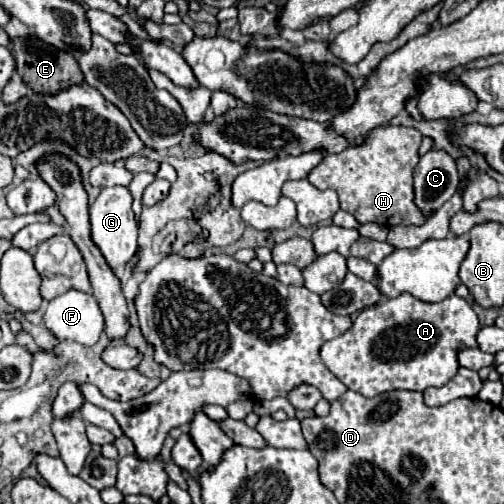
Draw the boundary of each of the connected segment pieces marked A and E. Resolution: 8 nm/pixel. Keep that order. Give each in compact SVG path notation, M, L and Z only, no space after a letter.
M399 294L397 298L385 300L381 304L369 306L365 310L359 312L359 316L355 318L353 326L343 334L337 336L333 340L329 340L327 344L323 344L321 348L321 358L325 362L325 366L349 388L355 392L361 392L367 398L375 398L383 392L391 392L391 390L417 390L423 392L429 386L443 386L447 384L459 364L457 364L457 352L471 346L475 348L475 334L479 330L479 320L475 310L471 308L471 304L455 294L451 294L449 298L445 298L443 302L437 304L427 304L421 302L417 298L413 298L411 294Z
M11 38L11 54L15 56L17 74L35 92L55 92L55 90L67 88L71 84L83 82L83 74L79 70L79 64L77 64L73 52L63 52L59 48L51 48L49 44L43 44L39 38Z

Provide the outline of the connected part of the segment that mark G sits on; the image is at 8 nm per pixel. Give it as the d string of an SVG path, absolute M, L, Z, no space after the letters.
M111 186L111 188L101 188L101 194L97 200L89 206L89 216L91 216L91 240L95 246L101 250L103 258L107 264L115 270L117 266L125 266L127 260L137 250L137 224L133 218L131 210L131 194L125 186Z

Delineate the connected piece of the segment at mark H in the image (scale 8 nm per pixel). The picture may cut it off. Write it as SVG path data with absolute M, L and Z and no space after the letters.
M379 126L369 132L367 140L359 146L347 148L339 154L325 154L323 160L309 172L307 180L319 190L331 188L339 194L341 208L351 212L361 224L375 222L381 226L397 226L397 224L423 224L425 216L421 216L419 208L413 204L413 168L419 162L419 144L423 136L415 128L403 126Z

